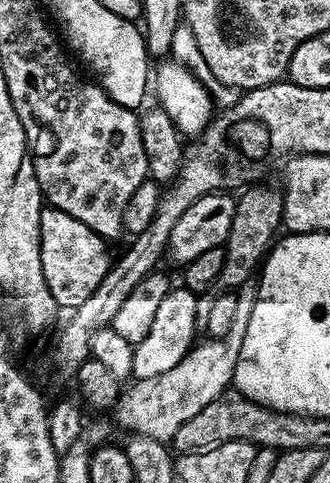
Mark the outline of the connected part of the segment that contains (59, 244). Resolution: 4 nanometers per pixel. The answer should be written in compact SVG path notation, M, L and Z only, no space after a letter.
M45 206L40 213L42 274L57 308L75 309L94 293L94 289L98 289L98 285L102 285L102 277L106 277L114 262L114 255L108 252L108 247L109 244L101 235L94 233L90 225L82 225L82 221L56 207Z

